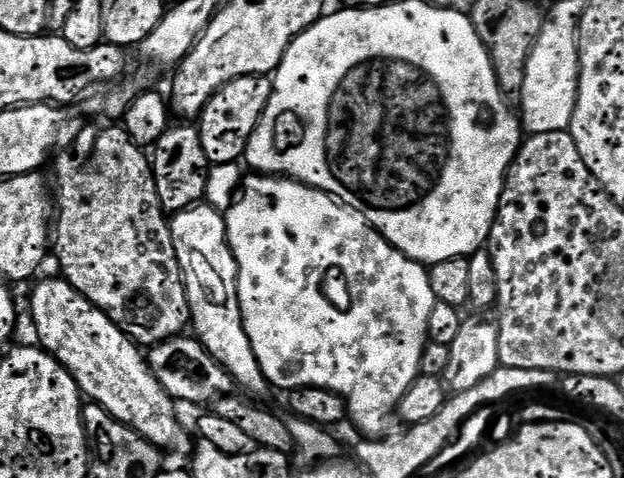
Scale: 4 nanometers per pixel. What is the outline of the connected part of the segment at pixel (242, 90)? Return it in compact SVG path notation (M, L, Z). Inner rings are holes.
M253 74L224 84L215 92L212 100L208 100L196 125L200 132L200 144L204 144L204 156L208 156L211 164L219 166L238 162L245 155L252 132L256 132L273 91L274 84L269 77Z

